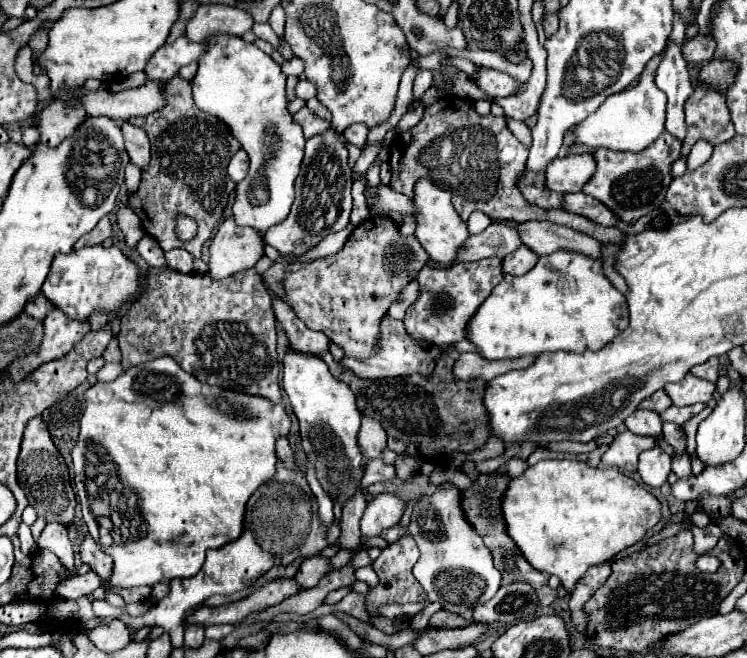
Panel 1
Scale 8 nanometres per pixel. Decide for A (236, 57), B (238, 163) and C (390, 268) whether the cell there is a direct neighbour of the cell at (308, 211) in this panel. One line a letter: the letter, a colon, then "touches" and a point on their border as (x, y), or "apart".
A: touches (294, 190)
B: apart
C: touches (282, 283)

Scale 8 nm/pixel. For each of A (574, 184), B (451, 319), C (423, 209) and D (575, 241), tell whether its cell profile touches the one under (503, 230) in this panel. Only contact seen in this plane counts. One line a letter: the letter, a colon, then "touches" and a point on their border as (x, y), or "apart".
A: apart
B: touches (468, 261)
C: touches (459, 249)
D: touches (518, 233)

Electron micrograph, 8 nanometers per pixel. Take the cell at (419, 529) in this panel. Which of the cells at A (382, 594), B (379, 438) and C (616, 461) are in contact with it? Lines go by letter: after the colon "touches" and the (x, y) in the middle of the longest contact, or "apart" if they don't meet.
A: touches (415, 563)
B: apart
C: apart

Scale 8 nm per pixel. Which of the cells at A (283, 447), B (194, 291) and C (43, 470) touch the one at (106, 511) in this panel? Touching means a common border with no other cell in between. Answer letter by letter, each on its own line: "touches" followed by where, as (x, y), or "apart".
A: touches (274, 444)
B: touches (205, 381)
C: touches (73, 488)

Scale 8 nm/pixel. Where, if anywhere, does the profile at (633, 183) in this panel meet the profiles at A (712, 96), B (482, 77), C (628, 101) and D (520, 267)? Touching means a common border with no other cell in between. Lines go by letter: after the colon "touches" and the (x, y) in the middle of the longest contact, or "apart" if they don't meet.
A: touches (677, 159)
B: apart
C: touches (630, 151)
D: apart

